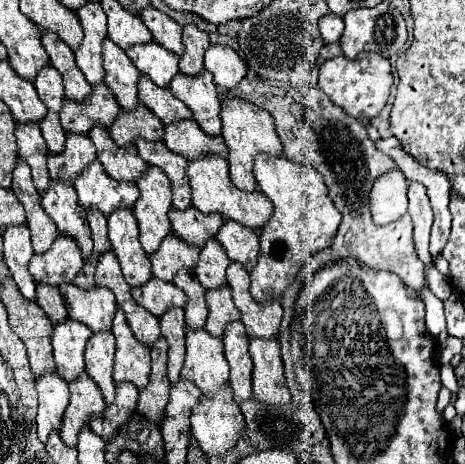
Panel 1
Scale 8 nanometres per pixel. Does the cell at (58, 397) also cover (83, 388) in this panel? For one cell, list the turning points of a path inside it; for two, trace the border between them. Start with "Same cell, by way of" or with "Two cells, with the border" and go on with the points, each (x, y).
Two cells, with the border (59, 433), (63, 423), (63, 416), (65, 415), (65, 410), (68, 408), (70, 402), (70, 390), (68, 387), (68, 383)

